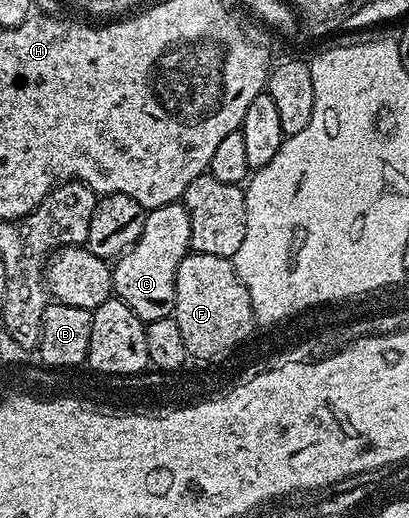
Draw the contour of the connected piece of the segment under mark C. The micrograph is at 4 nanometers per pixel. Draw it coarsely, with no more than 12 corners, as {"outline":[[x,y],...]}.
{"outline":[[183,201],[147,211],[112,266],[112,288],[144,323],[173,317],[190,253]]}

